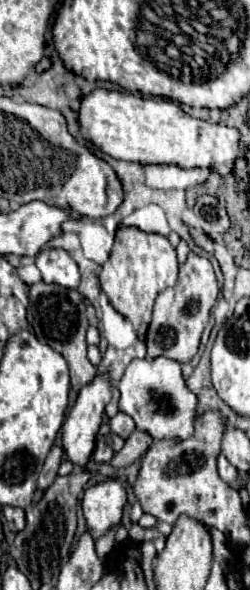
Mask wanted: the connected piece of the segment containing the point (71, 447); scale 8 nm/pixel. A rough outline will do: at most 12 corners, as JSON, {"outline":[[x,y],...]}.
{"outline":[[96,375],[62,425],[62,449],[86,467],[110,401],[112,381]]}

